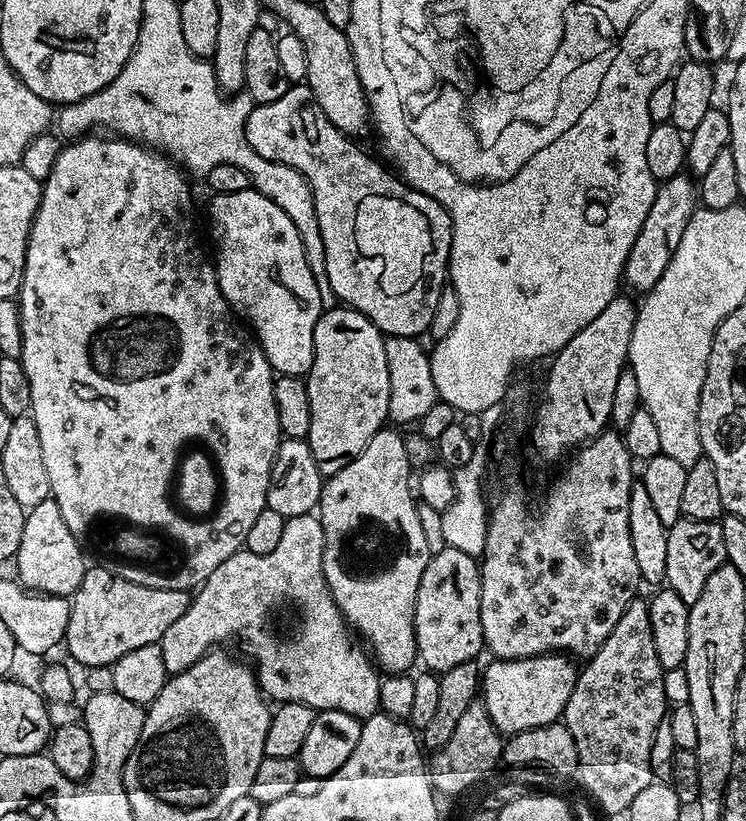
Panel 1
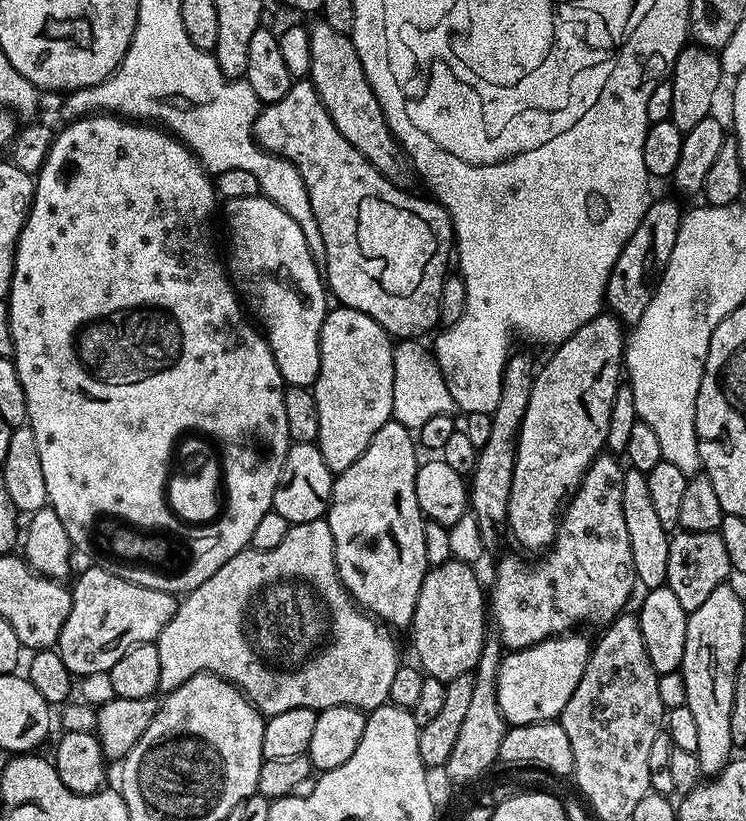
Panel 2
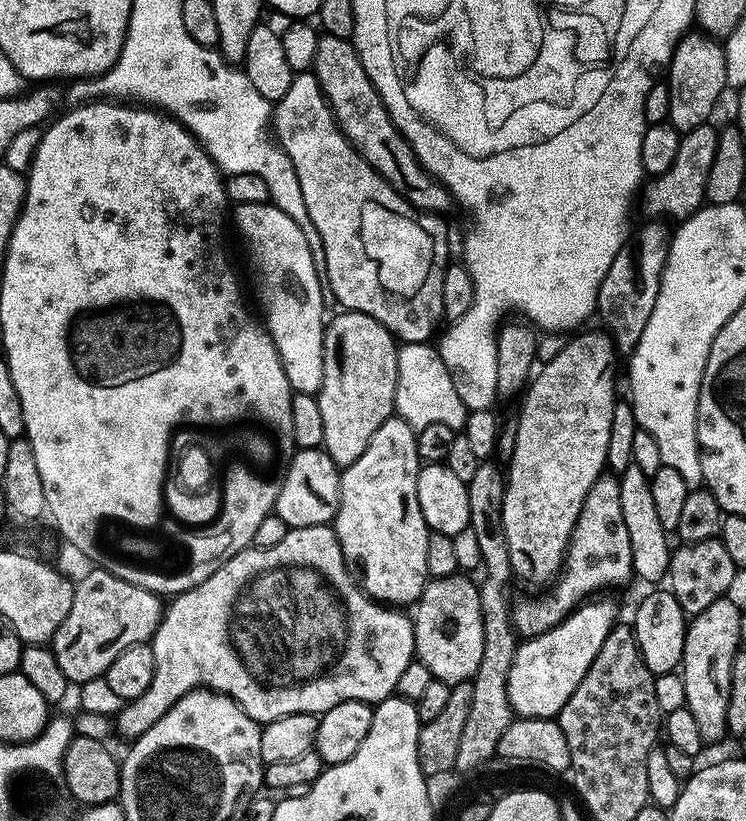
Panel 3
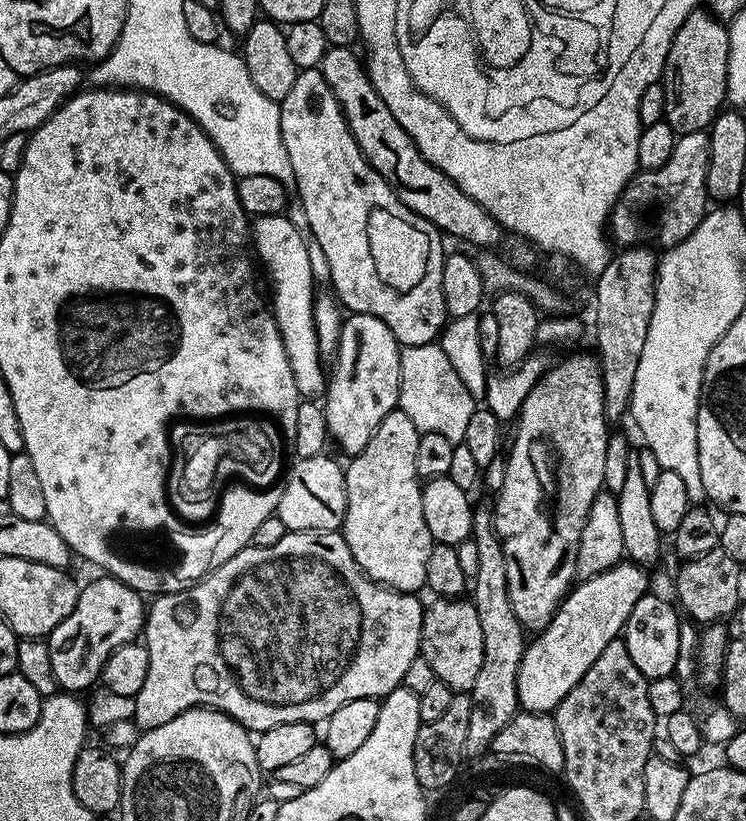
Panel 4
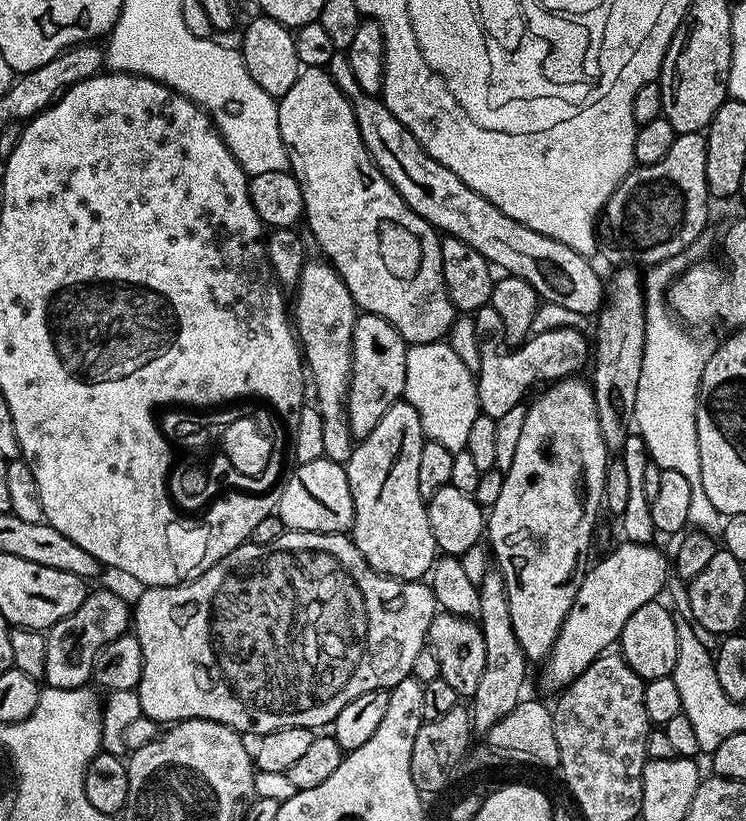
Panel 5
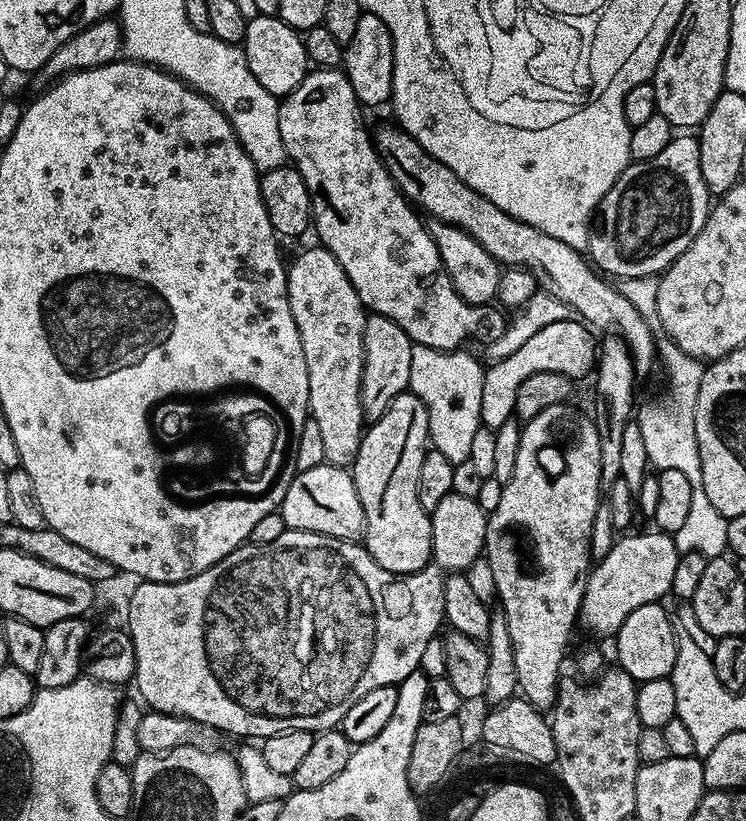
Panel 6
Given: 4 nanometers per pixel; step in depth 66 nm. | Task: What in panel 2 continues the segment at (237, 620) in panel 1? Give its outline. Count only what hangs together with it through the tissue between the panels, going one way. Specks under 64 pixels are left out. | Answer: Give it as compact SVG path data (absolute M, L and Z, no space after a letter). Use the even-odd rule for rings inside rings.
M327 519L293 524L289 527L286 538L282 538L282 543L274 546L274 550L263 552L249 547L245 551L234 554L234 558L230 558L230 562L226 562L221 568L214 570L214 574L210 574L210 578L206 578L206 582L202 582L202 586L187 593L177 603L174 618L170 618L170 622L166 622L162 634L154 642L158 650L158 662L162 666L159 691L164 694L170 693L178 686L182 686L182 682L194 678L199 672L212 672L216 676L221 676L223 680L228 680L236 685L247 696L248 701L265 717L282 714L282 710L294 710L295 708L319 710L330 706L350 706L367 714L373 712L378 706L389 703L390 682L394 679L394 674L402 663L400 648L396 645L396 640L392 635L394 635L393 629L387 623L381 622L375 616L365 612L352 599L352 596L344 588L344 583L340 581L334 558L334 538L330 534Z

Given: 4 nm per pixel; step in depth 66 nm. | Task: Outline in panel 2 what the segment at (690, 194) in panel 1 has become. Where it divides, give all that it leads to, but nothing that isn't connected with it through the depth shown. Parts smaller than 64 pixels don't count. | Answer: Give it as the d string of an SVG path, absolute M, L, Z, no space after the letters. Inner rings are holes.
M653 199L642 222L638 222L638 230L634 230L630 242L622 246L622 254L618 254L614 270L610 270L604 294L607 307L612 307L609 308L611 315L625 325L636 324L642 318L642 314L646 314L646 306L650 306L650 298L654 298L666 262L670 262L670 254L678 238L681 215L682 208L674 201Z

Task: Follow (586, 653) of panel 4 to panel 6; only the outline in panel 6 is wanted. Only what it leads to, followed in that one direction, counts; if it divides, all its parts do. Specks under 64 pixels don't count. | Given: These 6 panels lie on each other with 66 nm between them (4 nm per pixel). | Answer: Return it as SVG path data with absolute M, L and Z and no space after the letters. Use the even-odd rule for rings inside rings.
M651 530L652 532L636 532L624 534L613 544L610 554L606 554L600 560L595 561L594 567L588 573L588 581L586 582L586 590L584 597L580 603L579 623L584 624L584 628L588 632L593 632L596 636L615 637L616 632L622 626L622 622L626 622L626 618L630 614L634 614L634 610L638 610L638 606L646 606L663 601L672 590L674 582L674 569L678 567L678 562L682 555L676 549L676 541L669 533L659 530Z

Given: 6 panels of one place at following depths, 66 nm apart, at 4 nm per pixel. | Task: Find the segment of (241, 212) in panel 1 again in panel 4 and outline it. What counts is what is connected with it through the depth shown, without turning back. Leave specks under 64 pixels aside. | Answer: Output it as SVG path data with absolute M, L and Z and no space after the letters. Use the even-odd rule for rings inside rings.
M284 214L258 216L250 224L250 244L263 271L265 268L272 279L270 307L278 322L282 342L286 346L286 358L290 358L290 370L294 373L296 391L304 398L323 397L328 387L328 376L314 330L314 281L310 270L310 257L306 254L306 242L300 228Z

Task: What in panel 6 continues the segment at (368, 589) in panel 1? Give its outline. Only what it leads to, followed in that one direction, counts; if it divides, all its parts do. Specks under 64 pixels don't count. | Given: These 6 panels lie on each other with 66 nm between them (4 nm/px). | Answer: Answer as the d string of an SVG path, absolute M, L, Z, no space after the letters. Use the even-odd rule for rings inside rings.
M409 390L398 394L386 414L360 437L356 461L350 465L364 511L362 543L382 570L390 570L396 576L420 572L432 560L432 518L418 502L418 469L429 447L426 406Z

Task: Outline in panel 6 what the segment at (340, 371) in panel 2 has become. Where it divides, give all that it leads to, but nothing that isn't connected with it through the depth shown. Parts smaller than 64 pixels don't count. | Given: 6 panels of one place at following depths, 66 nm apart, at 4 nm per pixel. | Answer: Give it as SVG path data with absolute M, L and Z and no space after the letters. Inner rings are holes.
M368 316L364 327L364 369L362 370L362 410L364 419L374 422L386 414L390 402L398 398L398 394L409 391L410 382L410 354L413 350L412 339L390 318Z

